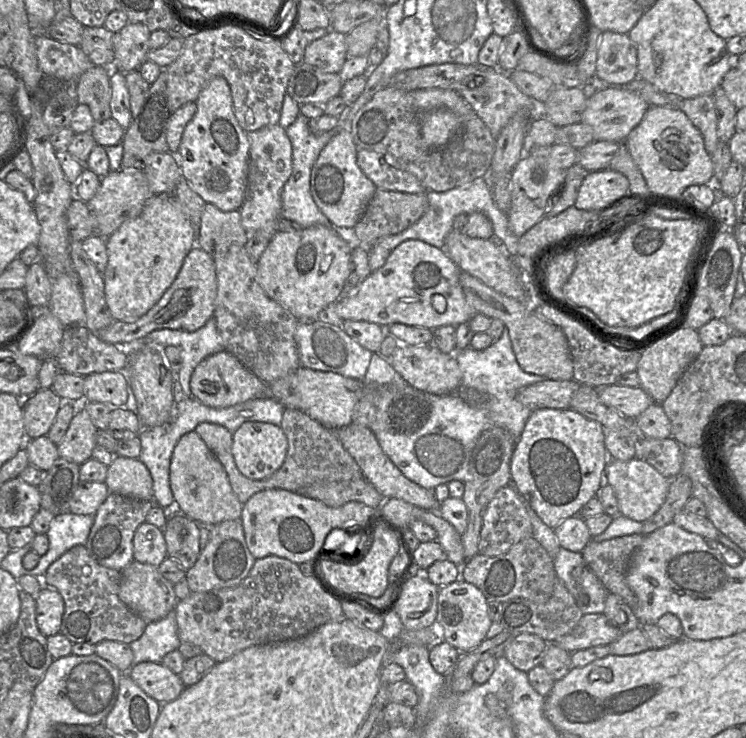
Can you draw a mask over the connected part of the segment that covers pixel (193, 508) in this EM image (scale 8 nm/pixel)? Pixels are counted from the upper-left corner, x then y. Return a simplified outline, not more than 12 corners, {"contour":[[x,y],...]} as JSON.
{"contour":[[194,430],[176,444],[175,508],[199,525],[241,517],[223,465]]}

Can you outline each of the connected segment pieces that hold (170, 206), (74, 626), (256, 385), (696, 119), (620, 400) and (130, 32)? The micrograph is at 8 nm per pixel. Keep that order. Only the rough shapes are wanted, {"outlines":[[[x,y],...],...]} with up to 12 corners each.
{"outlines":[[[170,195],[106,238],[114,320],[146,314],[195,245]],[[84,545],[42,581],[63,598],[72,644],[130,644],[147,623],[119,598],[121,571]],[[226,350],[191,375],[212,408],[270,397],[267,384]],[[712,94],[678,100],[711,156],[719,141]],[[641,387],[597,388],[600,401],[629,419],[653,399]],[[128,23],[113,35],[112,69],[138,70],[151,31]]]}

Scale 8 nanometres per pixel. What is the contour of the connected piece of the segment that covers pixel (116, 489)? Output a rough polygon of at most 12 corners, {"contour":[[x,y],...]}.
{"contour":[[115,456],[110,493],[153,499],[153,480],[139,458]]}

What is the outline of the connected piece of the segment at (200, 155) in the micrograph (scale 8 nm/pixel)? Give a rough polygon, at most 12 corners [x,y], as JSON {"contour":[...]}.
{"contour":[[214,77],[176,155],[189,187],[224,212],[246,196],[249,140]]}

